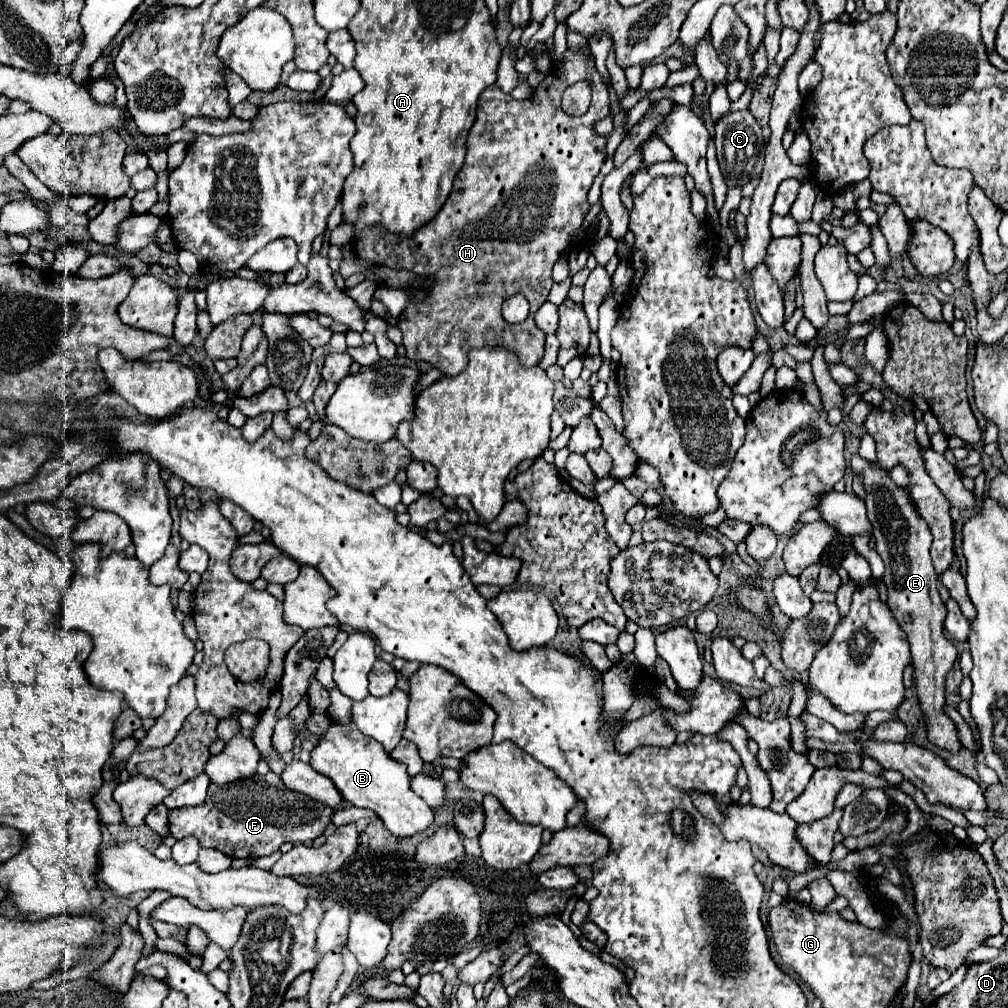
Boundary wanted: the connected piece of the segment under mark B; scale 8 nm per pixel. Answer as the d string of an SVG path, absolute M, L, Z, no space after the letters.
M352 720L350 724L330 722L310 752L310 766L314 766L316 772L328 776L346 802L356 808L374 810L378 818L382 818L384 826L396 836L420 834L434 820L432 808L410 790L410 776L406 766L392 760L388 752L384 752L382 744L358 732Z

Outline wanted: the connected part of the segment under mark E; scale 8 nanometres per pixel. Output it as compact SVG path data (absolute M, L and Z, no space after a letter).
M858 454L852 456L850 464L854 472L860 472L864 476L864 484L868 492L866 496L868 520L872 524L876 552L882 556L886 566L882 582L888 590L888 608L892 610L900 628L906 632L912 648L916 698L928 728L928 740L934 746L954 754L962 748L962 742L960 742L956 724L944 712L944 680L946 680L946 674L952 670L958 652L954 644L944 636L944 628L942 628L946 606L938 596L938 576L930 560L932 532L928 524L916 514L916 508L906 496L904 488L894 486L894 482L888 478L888 472L880 470L878 464L870 464Z

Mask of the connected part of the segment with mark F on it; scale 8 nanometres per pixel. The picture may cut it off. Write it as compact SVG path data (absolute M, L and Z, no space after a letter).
M254 774L234 784L210 784L210 794L204 804L170 810L170 834L180 840L196 836L202 848L216 848L230 858L260 858L274 854L284 842L306 842L324 834L332 822L334 808L318 804L298 792L290 792L278 774Z

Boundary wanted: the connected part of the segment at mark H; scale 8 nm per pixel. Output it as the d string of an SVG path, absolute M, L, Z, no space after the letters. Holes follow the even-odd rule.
M582 48L582 50L566 50L560 64L552 64L552 72L550 76L546 76L534 90L534 94L528 98L528 100L514 100L510 94L504 94L496 84L488 86L482 94L480 94L480 100L478 100L478 118L468 134L468 152L466 152L466 160L464 160L464 166L460 168L460 172L456 174L454 178L454 186L452 186L452 192L446 200L446 204L442 206L442 210L434 216L434 220L430 220L428 224L424 224L422 228L418 228L418 232L414 232L410 238L402 238L398 234L392 234L392 232L386 232L384 228L370 228L370 232L362 232L362 236L358 236L352 244L354 248L354 254L362 260L370 260L374 262L376 266L388 266L388 268L394 268L394 270L410 270L414 272L416 276L424 278L424 280L432 280L430 286L424 286L422 290L426 290L426 298L424 302L428 306L424 306L424 302L408 302L408 306L402 310L402 314L398 316L398 328L402 332L402 344L406 346L406 358L410 360L418 360L418 362L428 362L432 364L432 368L440 370L444 376L454 376L458 372L462 372L466 366L468 366L468 350L472 348L482 348L482 346L490 346L490 348L506 348L506 350L512 350L518 354L520 358L520 364L530 368L534 364L538 364L544 356L544 344L546 344L546 334L536 326L534 322L534 314L538 312L538 308L546 302L548 298L548 292L552 288L552 266L554 262L560 258L560 252L570 248L572 246L572 240L576 240L576 246L580 246L584 240L586 240L586 232L582 230L582 224L584 224L584 218L586 218L586 212L590 210L590 204L588 204L588 190L594 182L594 178L598 176L604 160L606 160L606 138L600 136L596 130L594 130L594 124L604 120L606 116L610 114L610 94L608 94L608 84L602 80L600 72L596 70L594 66L594 56L590 54L588 48ZM578 80L588 80L590 88L592 88L592 102L590 102L590 108L584 116L566 116L566 112L562 110L560 106L560 98L562 98L562 92L566 90L566 86L570 86L572 82L578 82ZM522 292L526 296L526 300L530 302L530 316L520 322L520 324L508 324L502 316L500 316L500 308L502 308L502 302L514 294ZM422 308L428 308L428 314L426 316L420 316L420 310Z

